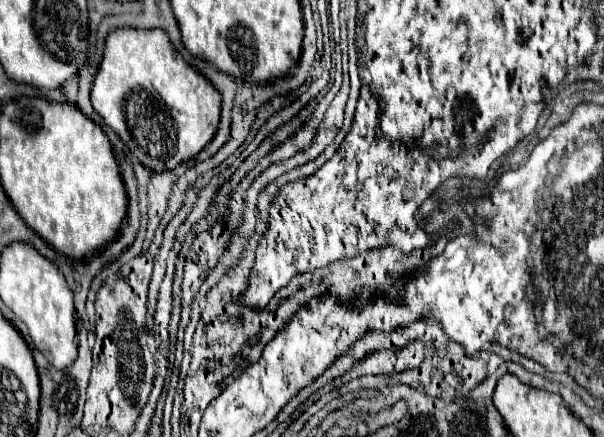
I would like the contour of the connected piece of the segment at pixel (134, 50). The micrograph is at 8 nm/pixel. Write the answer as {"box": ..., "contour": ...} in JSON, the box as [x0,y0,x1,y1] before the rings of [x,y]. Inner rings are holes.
{"box":[91,27,221,173],"contour":[[[131,27],[113,31],[107,37],[105,55],[95,75],[91,103],[103,117],[105,125],[109,125],[123,139],[123,143],[129,147],[129,153],[143,167],[155,173],[171,171],[179,163],[193,159],[217,135],[221,119],[221,93],[173,51],[165,31],[139,31]]]}

